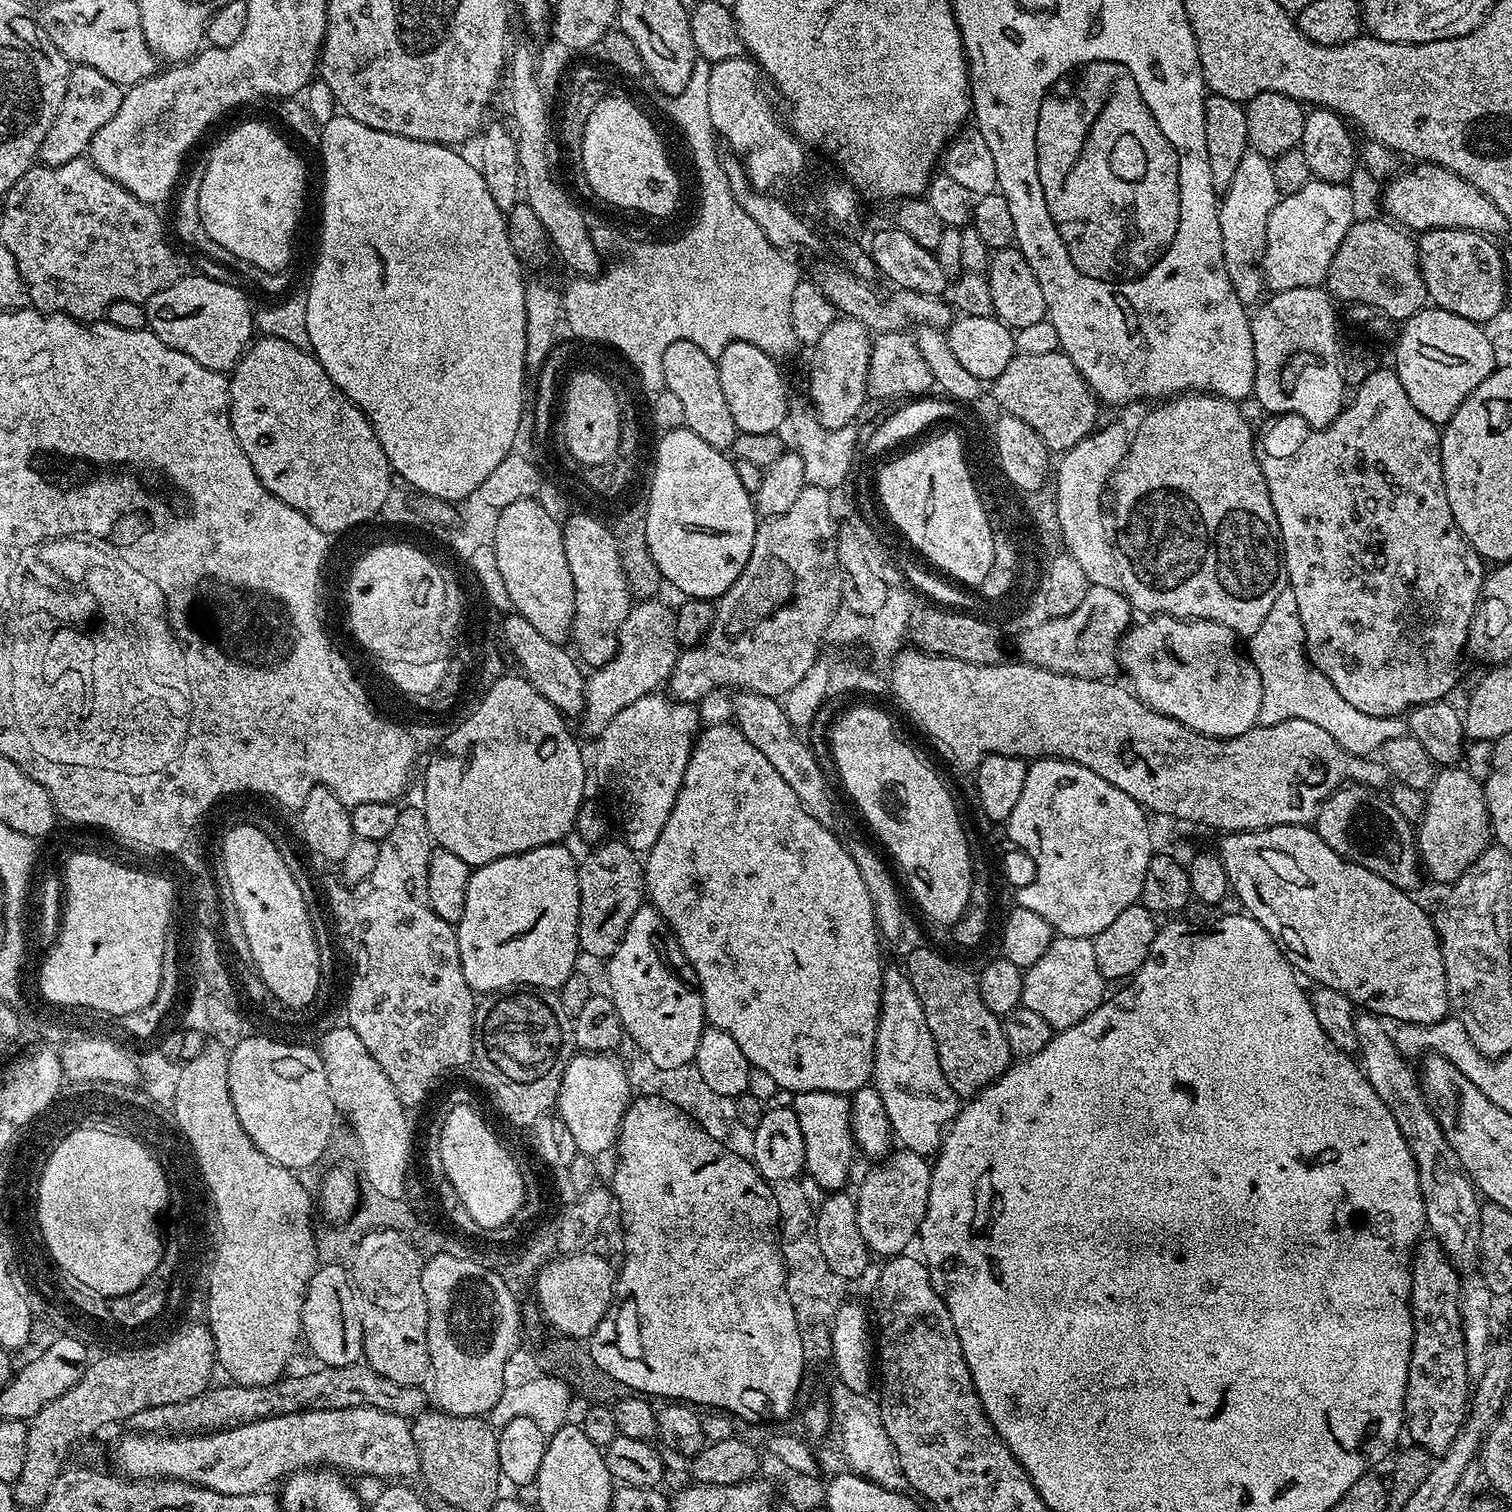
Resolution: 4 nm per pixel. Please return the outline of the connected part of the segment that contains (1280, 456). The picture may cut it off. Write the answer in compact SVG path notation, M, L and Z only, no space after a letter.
M1381 366L1366 378L1356 389L1356 397L1330 426L1311 429L1302 418L1290 416L1273 419L1269 428L1259 429L1255 437L1256 460L1260 463L1266 486L1270 490L1270 502L1280 527L1280 546L1284 557L1284 575L1287 587L1298 602L1298 618L1302 618L1304 646L1312 665L1350 702L1350 706L1362 710L1362 714L1375 716L1404 716L1418 704L1429 704L1443 700L1448 691L1456 684L1456 667L1460 655L1468 648L1468 634L1472 631L1472 619L1476 605L1480 603L1480 591L1484 585L1486 564L1481 556L1472 549L1462 530L1454 522L1450 502L1444 489L1442 458L1440 457L1440 433L1437 425L1431 424L1425 416L1414 410L1414 402L1406 398L1398 374L1387 366Z

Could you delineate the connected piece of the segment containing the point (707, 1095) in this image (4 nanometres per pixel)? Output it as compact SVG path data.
M643 1054L635 1055L626 1060L626 1067L628 1083L639 1095L657 1096L666 1102L677 1104L691 1120L695 1120L697 1124L704 1127L710 1134L710 1138L714 1138L714 1142L730 1150L730 1154L751 1157L754 1150L754 1134L751 1128L742 1126L742 1122L739 1121L738 1106L733 1097L723 1096L710 1090L710 1086L702 1082L702 1074L698 1074L698 1070L692 1064L678 1066L678 1070L662 1070L654 1066L654 1062L650 1062L650 1058L646 1058Z

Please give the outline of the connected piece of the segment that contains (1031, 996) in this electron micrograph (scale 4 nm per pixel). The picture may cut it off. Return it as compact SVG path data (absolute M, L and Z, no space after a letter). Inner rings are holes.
M1057 935L1050 942L1046 954L1042 954L1034 966L1023 969L1023 974L1021 1005L1046 1018L1054 1030L1082 1022L1106 999L1106 981L1094 959L1091 939L1086 936Z

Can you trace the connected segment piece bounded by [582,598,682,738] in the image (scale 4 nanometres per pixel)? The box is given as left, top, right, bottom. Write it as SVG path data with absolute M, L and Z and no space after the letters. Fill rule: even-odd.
M653 598L633 603L626 614L626 622L622 622L619 650L606 666L595 669L587 677L582 717L584 728L592 738L606 730L618 710L630 706L630 702L638 702L638 698L653 695L659 689L656 687L670 678L682 647L675 636L673 609L668 609L661 600Z

